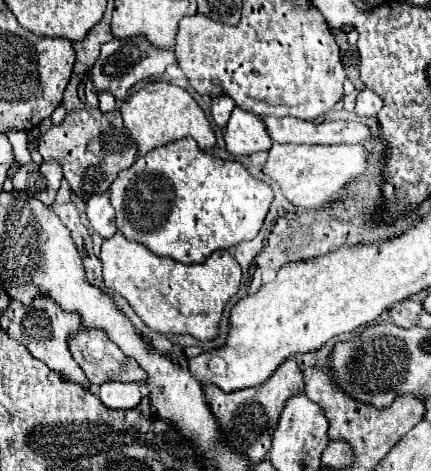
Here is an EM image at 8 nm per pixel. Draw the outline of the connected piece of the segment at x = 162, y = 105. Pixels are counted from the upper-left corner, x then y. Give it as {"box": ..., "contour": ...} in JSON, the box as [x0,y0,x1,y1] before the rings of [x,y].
{"box":[121,81,215,155],"contour":[[[155,81],[155,83],[147,83],[143,89],[139,89],[133,97],[129,97],[123,105],[121,105],[121,117],[125,127],[129,129],[129,133],[133,135],[139,155],[147,153],[159,145],[183,139],[183,137],[193,137],[199,145],[199,149],[209,151],[215,145],[215,133],[209,125],[209,121],[205,119],[203,109],[197,105],[197,101],[181,87],[171,85],[171,83],[163,83],[163,81]]]}

